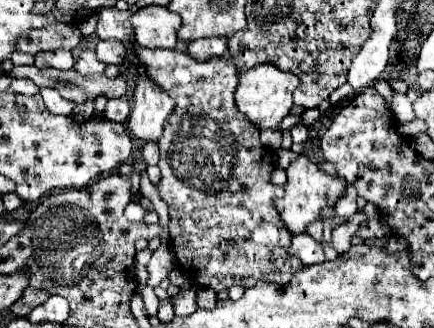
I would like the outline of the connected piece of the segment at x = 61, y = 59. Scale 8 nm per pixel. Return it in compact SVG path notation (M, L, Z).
M59 49L59 51L45 51L45 53L39 51L39 55L35 55L35 65L39 69L43 69L43 67L57 67L57 69L65 69L67 71L67 69L73 69L75 59L73 59L71 51L63 51L63 49Z

